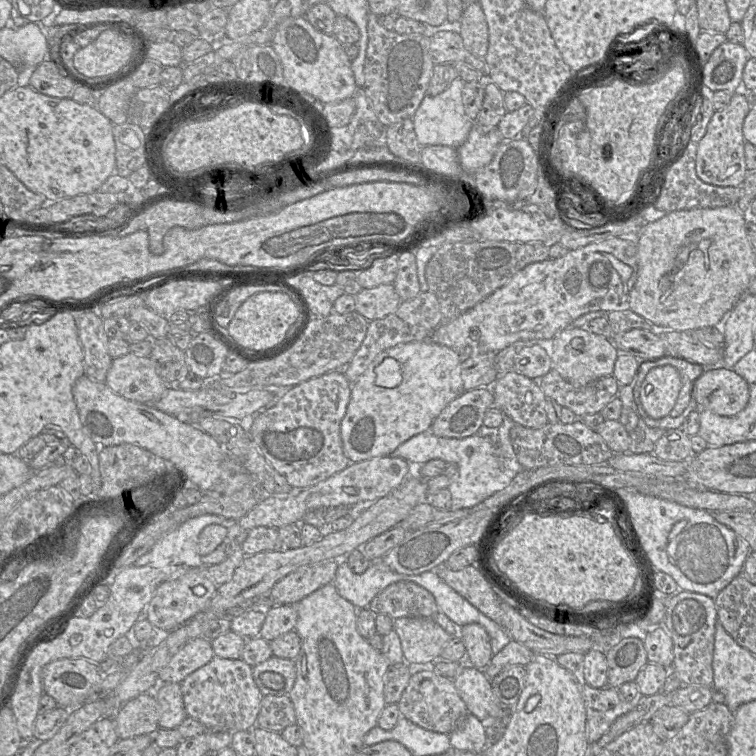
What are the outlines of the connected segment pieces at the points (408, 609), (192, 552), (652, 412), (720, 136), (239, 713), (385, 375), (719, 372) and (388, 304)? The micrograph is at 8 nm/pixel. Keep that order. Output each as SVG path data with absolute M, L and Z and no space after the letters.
M409 581L396 582L377 594L367 609L392 619L433 617L439 609L434 596L425 588Z
M214 514L191 518L159 539L154 546L141 556L133 566L165 567L169 565L203 565L197 551L197 538L202 529L211 524L218 524L227 529L228 535L238 545L242 545L248 530L244 530L238 520L227 519Z
M671 365L651 369L640 387L643 411L652 419L666 417L674 408L681 389L678 370Z
M744 84L733 93L730 103L714 112L706 133L698 144L696 154L696 173L705 183L721 187L741 187L748 174L745 162L743 122L754 103L754 92Z
M214 656L180 684L187 716L201 722L207 731L230 732L251 730L256 727L262 694L253 678L253 667L241 659Z
M431 339L398 344L378 354L376 358L370 363L365 372L355 382L352 383L350 401L347 406L345 416L343 417L340 425L340 435L342 439L343 450L351 463L357 463L378 456L391 455L403 442L407 441L417 434L430 430L433 421L441 413L441 411L452 400L465 392L463 390L460 377L461 361L462 357L454 349L436 344Z
M722 364L706 368L693 386L693 398L698 409L720 416L739 413L747 405L749 397L745 379Z
M393 284L363 289L356 295L356 312L373 321L396 311L402 300Z

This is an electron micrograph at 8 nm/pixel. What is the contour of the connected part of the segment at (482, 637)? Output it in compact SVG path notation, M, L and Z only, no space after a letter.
M478 624L460 626L457 636L466 648L467 662L478 669L485 669L493 657L491 641L486 630Z

